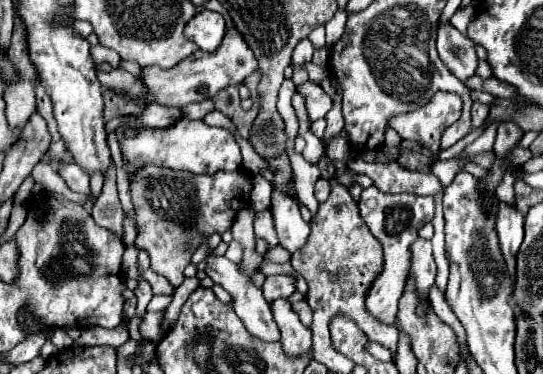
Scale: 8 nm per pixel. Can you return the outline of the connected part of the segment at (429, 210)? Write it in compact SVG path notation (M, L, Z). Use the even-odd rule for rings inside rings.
M373 187L365 189L359 201L359 211L371 233L381 241L383 253L385 253L385 269L373 283L369 297L367 297L367 309L383 323L395 323L397 315L397 301L403 293L405 279L409 273L409 247L419 237L419 229L433 219L435 213L435 201L433 197L417 197L417 195L391 195L381 193Z

